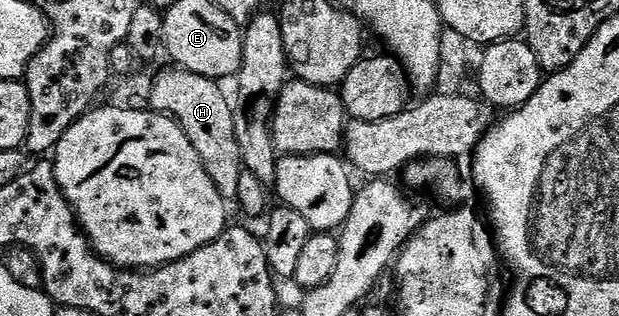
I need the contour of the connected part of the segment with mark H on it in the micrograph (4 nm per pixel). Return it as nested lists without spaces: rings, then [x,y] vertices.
[[[168,66],[165,72],[156,76],[152,89],[146,92],[147,107],[159,116],[168,116],[190,138],[190,146],[198,150],[198,158],[210,174],[210,182],[222,194],[226,202],[235,202],[238,198],[238,178],[246,171],[242,154],[238,150],[238,134],[234,134],[236,109],[233,101],[223,92],[221,85],[214,80],[207,80],[188,72],[184,68]]]

